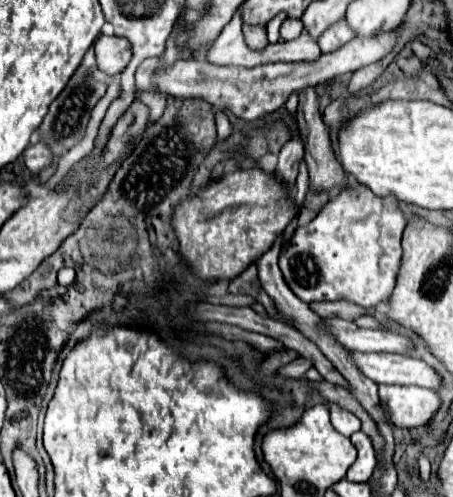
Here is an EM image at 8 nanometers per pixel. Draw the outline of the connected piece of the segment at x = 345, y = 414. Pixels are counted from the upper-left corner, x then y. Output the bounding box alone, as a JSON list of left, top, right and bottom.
[330,404,360,436]

